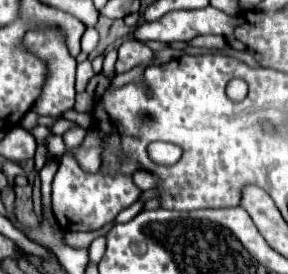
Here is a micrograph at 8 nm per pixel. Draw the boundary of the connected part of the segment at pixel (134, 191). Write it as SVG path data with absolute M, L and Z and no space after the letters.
M75 127L63 135L63 141L67 145L65 155L59 161L59 169L53 179L53 215L63 231L95 231L101 229L105 223L111 223L119 211L127 209L141 197L141 189L133 183L131 175L123 173L105 173L99 169L97 173L87 173L81 169L75 157L75 149L83 143L85 129Z

